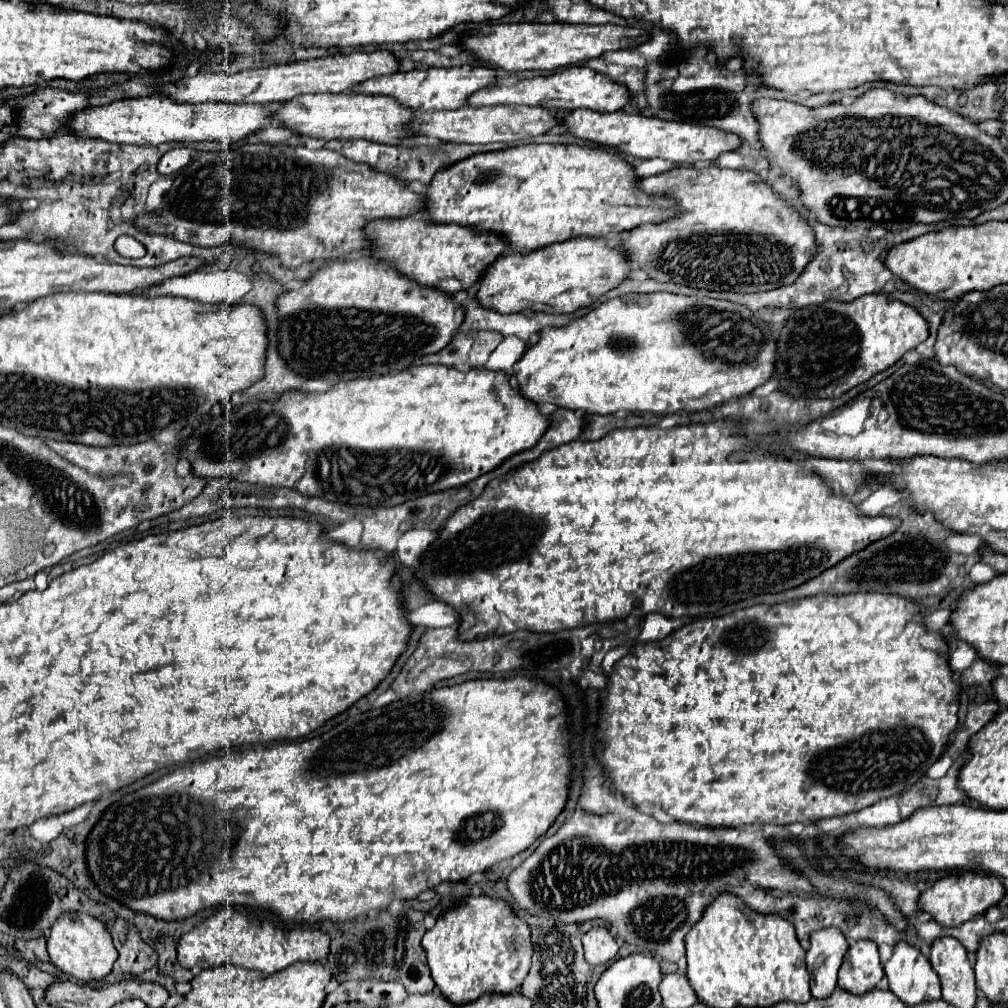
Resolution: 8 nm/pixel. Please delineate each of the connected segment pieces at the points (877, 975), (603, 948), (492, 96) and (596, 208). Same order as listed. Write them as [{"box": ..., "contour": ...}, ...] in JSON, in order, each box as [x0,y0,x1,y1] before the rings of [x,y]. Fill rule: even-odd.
[{"box":[839,940,883,996],"contour":[[[859,940],[853,944],[839,970],[839,986],[857,996],[871,992],[883,978],[883,966],[879,962],[877,946],[871,940]]]},{"box":[583,928,619,966],"contour":[[[591,928],[583,936],[583,948],[585,948],[585,960],[591,966],[607,964],[619,952],[619,946],[617,946],[615,938],[605,928]]]},{"box":[467,66,629,112],"contour":[[[569,66],[563,72],[557,72],[553,76],[537,76],[537,78],[523,78],[513,86],[487,86],[473,96],[469,96],[467,106],[495,106],[495,104],[525,104],[525,106],[541,106],[541,108],[553,108],[553,110],[577,110],[577,108],[589,108],[597,112],[613,112],[621,110],[629,104],[629,90],[625,86],[615,84],[611,78],[597,74],[595,70],[587,66]]]},{"box":[423,144,679,254],"contour":[[[523,144],[473,154],[437,170],[423,194],[423,214],[435,224],[459,224],[481,232],[497,232],[499,236],[505,236],[505,244],[509,244],[511,250],[527,254],[569,238],[605,236],[609,232],[631,230],[645,222],[661,222],[679,212],[673,200],[665,196],[651,200],[651,196],[635,188],[635,182],[633,168],[615,154],[575,144]]]}]

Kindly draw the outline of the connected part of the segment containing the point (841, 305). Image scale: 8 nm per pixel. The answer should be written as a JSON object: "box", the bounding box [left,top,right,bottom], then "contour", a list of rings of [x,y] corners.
{"box":[773,294,929,398],"contour":[[[867,294],[853,302],[825,300],[795,310],[783,324],[777,340],[777,362],[773,378],[779,380],[779,390],[793,398],[839,398],[851,388],[867,382],[877,372],[893,366],[905,352],[917,348],[929,334],[927,322],[915,308],[889,300],[885,294]]]}

